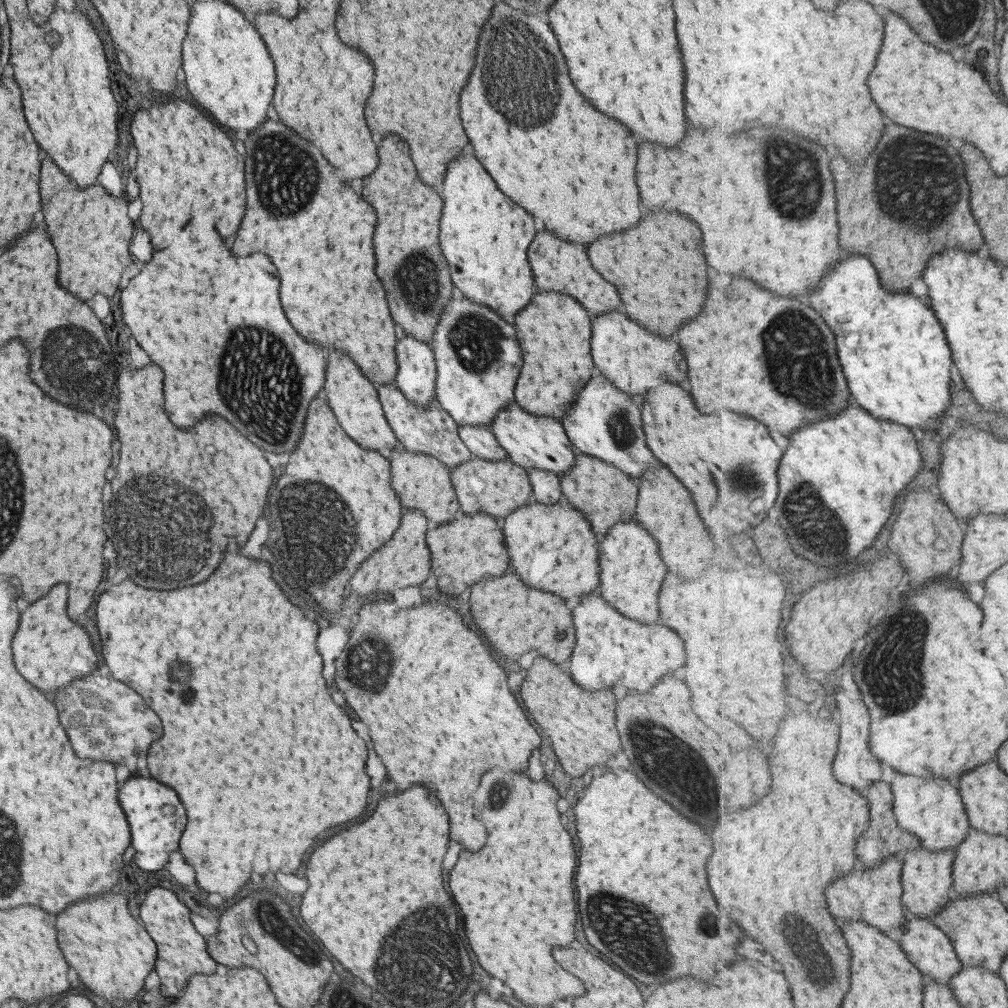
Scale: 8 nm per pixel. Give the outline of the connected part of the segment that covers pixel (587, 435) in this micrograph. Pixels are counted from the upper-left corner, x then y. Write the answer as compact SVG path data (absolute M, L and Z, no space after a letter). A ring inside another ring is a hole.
M600 374L586 384L578 400L574 402L574 408L560 418L560 422L576 451L613 464L623 474L634 476L634 480L640 478L648 468L658 464L657 458L654 458L646 444L640 408L636 408L626 394L618 392Z

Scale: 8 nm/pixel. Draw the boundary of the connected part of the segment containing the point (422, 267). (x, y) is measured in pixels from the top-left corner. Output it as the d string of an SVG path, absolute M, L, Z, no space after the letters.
M388 138L378 148L382 164L374 170L374 176L364 180L362 194L378 216L374 234L374 250L378 256L376 274L386 290L392 318L406 336L431 345L448 296L452 298L448 264L438 244L442 198L418 178L406 142L400 142L400 150L396 142L396 138Z

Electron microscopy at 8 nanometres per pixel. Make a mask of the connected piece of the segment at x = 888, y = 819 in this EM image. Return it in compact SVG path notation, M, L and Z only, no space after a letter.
M884 781L876 783L874 788L870 789L868 796L871 801L871 823L869 829L863 834L858 843L858 854L861 864L876 867L880 860L884 860L886 856L891 856L892 854L905 860L909 853L908 850L916 850L923 846L919 836L912 834L909 830L904 830L899 825L899 820L895 813L895 796L892 783Z

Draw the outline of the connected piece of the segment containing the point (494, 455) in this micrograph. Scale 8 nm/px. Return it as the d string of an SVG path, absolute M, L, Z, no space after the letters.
M464 424L459 425L457 431L466 448L473 454L473 457L492 461L507 458L506 451L500 446L490 428Z

